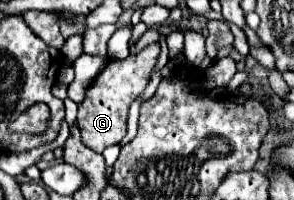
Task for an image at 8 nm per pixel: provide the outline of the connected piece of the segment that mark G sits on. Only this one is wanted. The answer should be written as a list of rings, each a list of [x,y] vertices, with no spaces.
[[[153,43],[137,55],[129,55],[125,61],[109,61],[105,69],[95,77],[87,89],[85,101],[79,105],[79,129],[83,143],[95,153],[103,153],[105,147],[119,143],[127,135],[127,113],[131,103],[147,87],[151,71],[159,57],[159,45]]]

